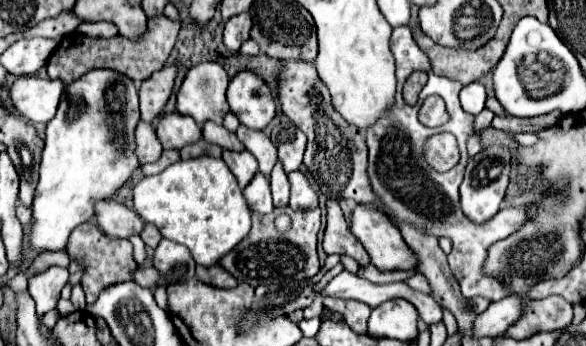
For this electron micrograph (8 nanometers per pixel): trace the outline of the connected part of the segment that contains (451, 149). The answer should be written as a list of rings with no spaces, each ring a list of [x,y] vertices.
[[[436,134],[424,142],[424,160],[438,172],[448,172],[458,164],[458,144],[452,134]]]

